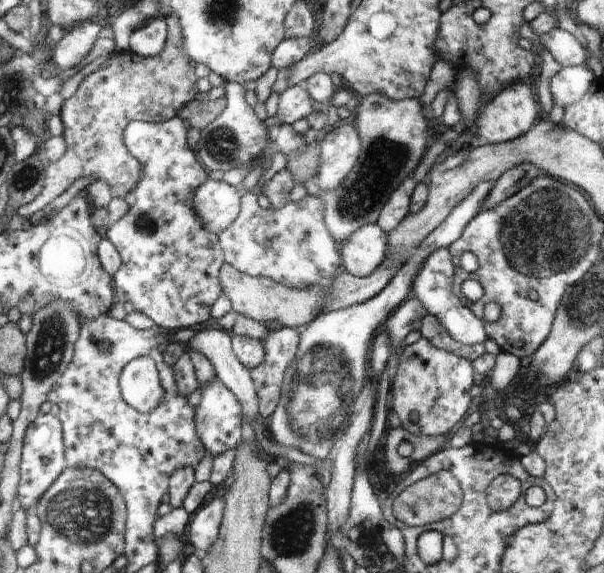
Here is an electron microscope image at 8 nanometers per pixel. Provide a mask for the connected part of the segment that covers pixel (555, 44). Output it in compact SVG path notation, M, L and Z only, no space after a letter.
M558 26L541 36L541 42L561 67L585 67L588 51L577 38Z

